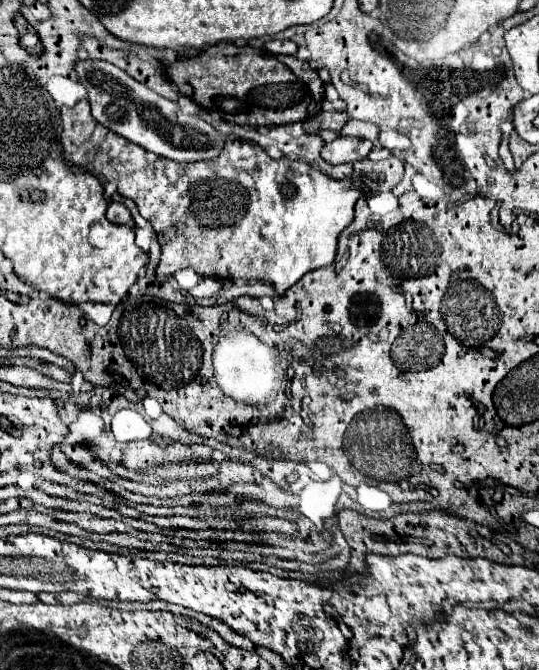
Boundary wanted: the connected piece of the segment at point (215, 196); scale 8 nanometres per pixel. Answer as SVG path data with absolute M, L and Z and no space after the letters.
M87 99L79 101L75 107L61 107L61 123L65 159L73 165L85 167L87 171L103 175L107 181L115 181L117 191L123 197L133 199L139 213L153 225L161 245L161 261L157 265L157 279L161 281L169 279L183 267L193 267L205 277L269 281L277 293L283 295L305 273L333 263L337 237L353 221L353 207L361 195L357 189L343 189L337 179L327 177L309 163L289 161L287 157L275 161L259 145L233 135L225 137L223 151L209 161L179 163L159 157L97 123Z

